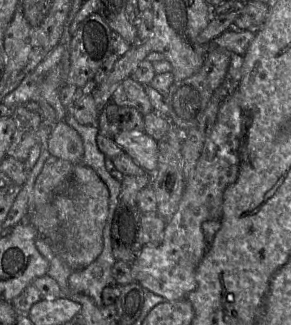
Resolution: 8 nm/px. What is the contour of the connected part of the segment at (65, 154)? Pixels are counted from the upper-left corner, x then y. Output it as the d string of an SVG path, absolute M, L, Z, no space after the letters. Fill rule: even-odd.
M58 121L51 128L47 150L50 156L72 164L79 163L84 152L80 135L64 121Z

